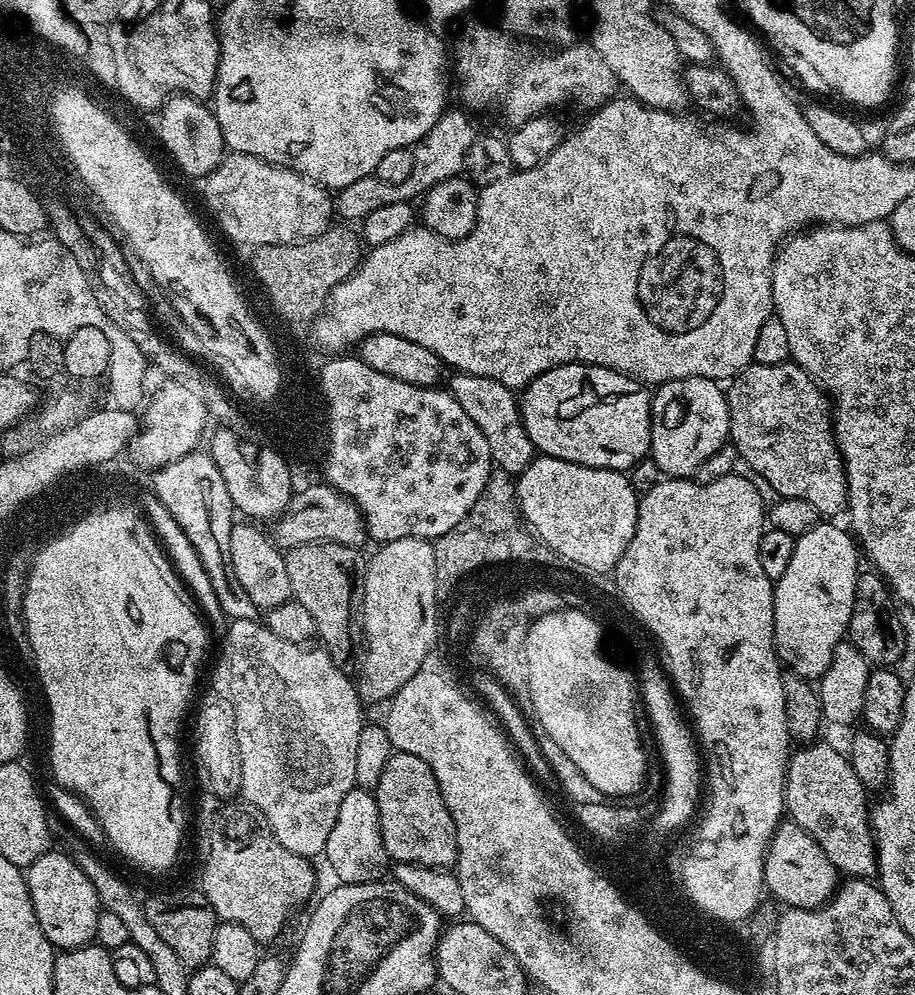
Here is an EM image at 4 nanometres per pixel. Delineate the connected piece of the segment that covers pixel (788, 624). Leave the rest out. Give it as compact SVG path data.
M818 522L806 530L806 534L796 537L790 567L780 580L775 581L776 654L804 680L816 682L822 674L826 674L834 658L834 646L842 643L848 635L850 614L854 610L856 578L862 568L859 559L858 544L851 531L843 532L836 522Z

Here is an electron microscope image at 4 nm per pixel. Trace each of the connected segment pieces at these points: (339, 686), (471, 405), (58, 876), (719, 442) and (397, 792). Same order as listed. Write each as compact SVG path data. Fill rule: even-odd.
M259 619L234 620L227 626L229 627L228 633L224 636L224 645L220 648L220 657L216 660L216 669L212 672L211 687L218 694L222 694L222 698L226 698L226 702L230 702L230 706L234 706L234 722L238 734L240 761L242 762L240 791L243 799L263 814L264 819L268 821L268 825L272 828L272 833L278 838L278 842L282 846L286 846L286 850L290 850L299 856L319 857L326 846L326 838L330 838L330 830L334 830L334 821L338 818L342 798L346 798L346 794L350 794L350 790L356 787L354 761L356 761L358 755L358 734L362 727L362 719L360 720L362 697L357 685L353 681L352 684L348 681L347 671L343 667L335 665L323 647L316 646L314 648L315 646L286 642L285 639L278 638L277 634L274 634L267 624Z
M453 371L451 375L448 384L446 380L447 391L452 393L458 406L462 406L462 410L466 410L470 418L474 418L474 426L478 426L486 442L490 442L493 465L507 474L524 472L538 453L530 442L530 434L526 432L524 420L520 416L520 400L517 393L494 378L482 378L478 374L458 371Z
M46 851L28 865L26 879L38 926L42 926L42 934L46 934L53 949L84 948L95 941L102 911L100 899L94 890L94 882L86 878L73 857L71 860L64 852Z
M678 378L659 385L654 392L658 411L652 418L652 447L650 458L668 478L695 477L698 466L710 458L710 454L729 443L728 397L725 389L717 381L706 378Z
M393 751L374 789L378 802L378 822L382 842L389 857L397 864L421 864L451 869L458 858L458 834L452 812L442 798L434 770L414 754Z

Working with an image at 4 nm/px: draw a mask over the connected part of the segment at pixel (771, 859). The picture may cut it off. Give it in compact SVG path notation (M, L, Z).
M782 822L764 855L764 886L769 893L772 891L774 899L781 900L788 908L821 908L837 890L838 873L822 846L818 846L802 826Z

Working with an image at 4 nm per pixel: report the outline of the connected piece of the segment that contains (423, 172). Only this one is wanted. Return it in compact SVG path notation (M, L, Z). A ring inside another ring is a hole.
M446 110L434 122L434 126L418 141L412 148L414 154L414 171L410 173L410 178L406 182L386 182L383 178L378 178L375 174L366 178L358 178L358 182L350 182L350 186L339 189L334 196L334 212L341 221L352 222L356 220L363 222L374 210L379 210L381 206L386 206L390 202L412 202L423 197L425 192L429 192L438 182L446 182L446 178L454 178L465 171L470 160L472 144L478 137L478 131L467 111L452 112Z

